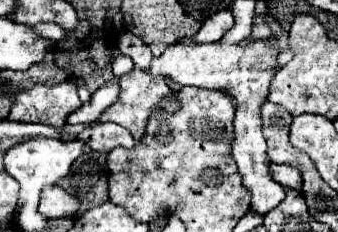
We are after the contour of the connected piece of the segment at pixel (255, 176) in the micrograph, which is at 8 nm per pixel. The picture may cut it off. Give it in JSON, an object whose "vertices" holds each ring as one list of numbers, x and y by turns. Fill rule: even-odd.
{"vertices":[[250,41,246,47,240,45,222,45,222,43,206,43,206,45,192,45,184,47,172,44,168,49,152,59,148,73,152,77,166,77,180,85,194,85,206,89,220,89,236,99,236,117,234,117,234,141,232,141,232,155,238,165,238,173,242,175,242,185,250,189,252,201,250,211,258,215,266,215,286,197,286,191,280,183,276,183,268,169,268,155,266,155,266,139,262,135,262,121,260,121,260,107,268,97,268,87,272,77,278,71,276,55,280,53,278,41]]}

